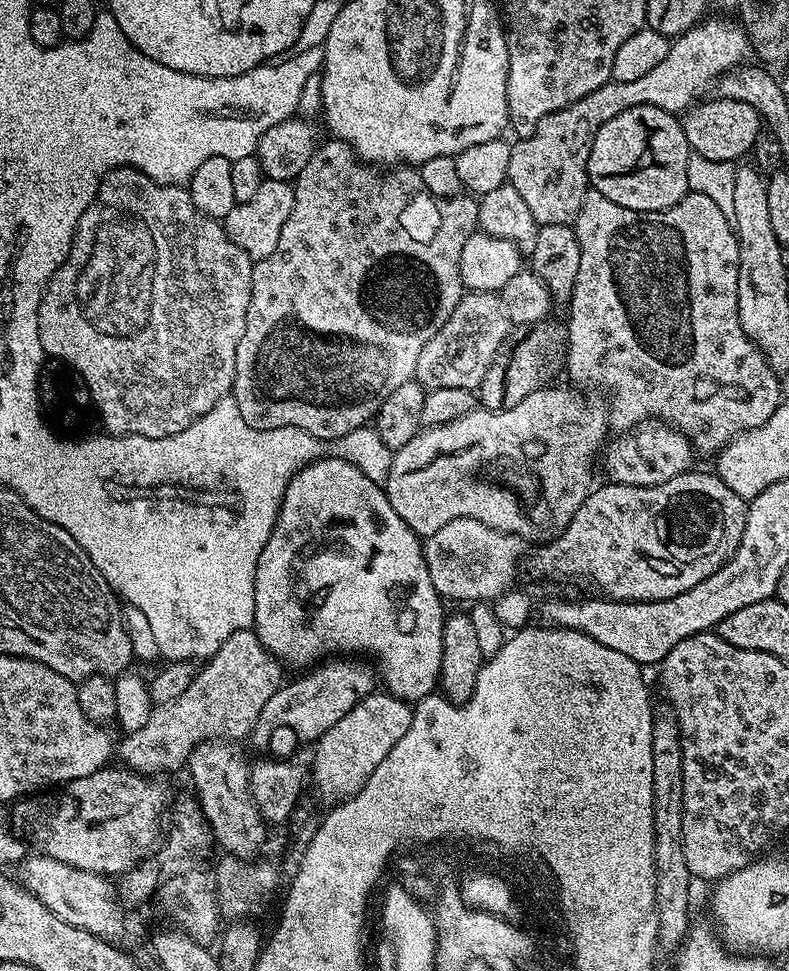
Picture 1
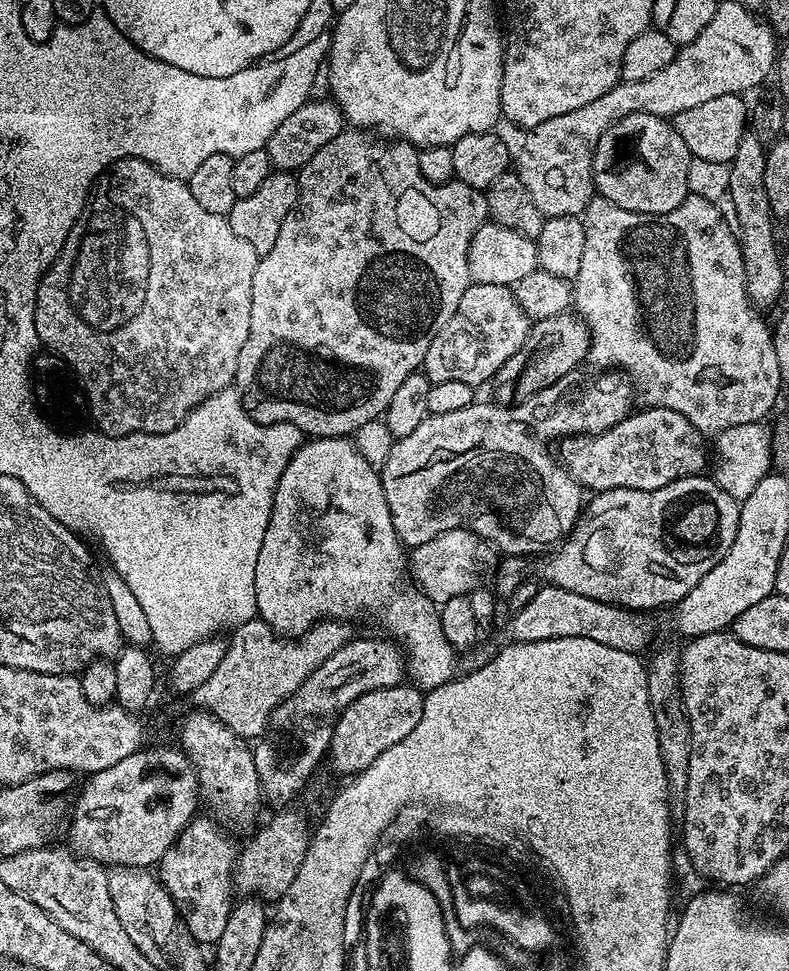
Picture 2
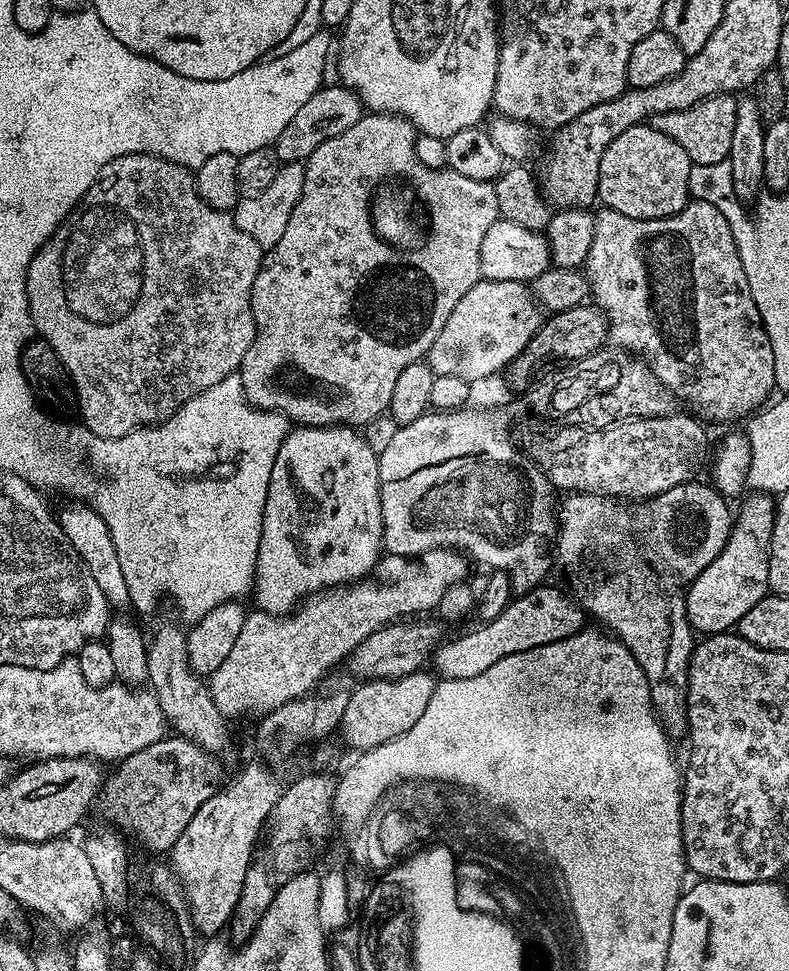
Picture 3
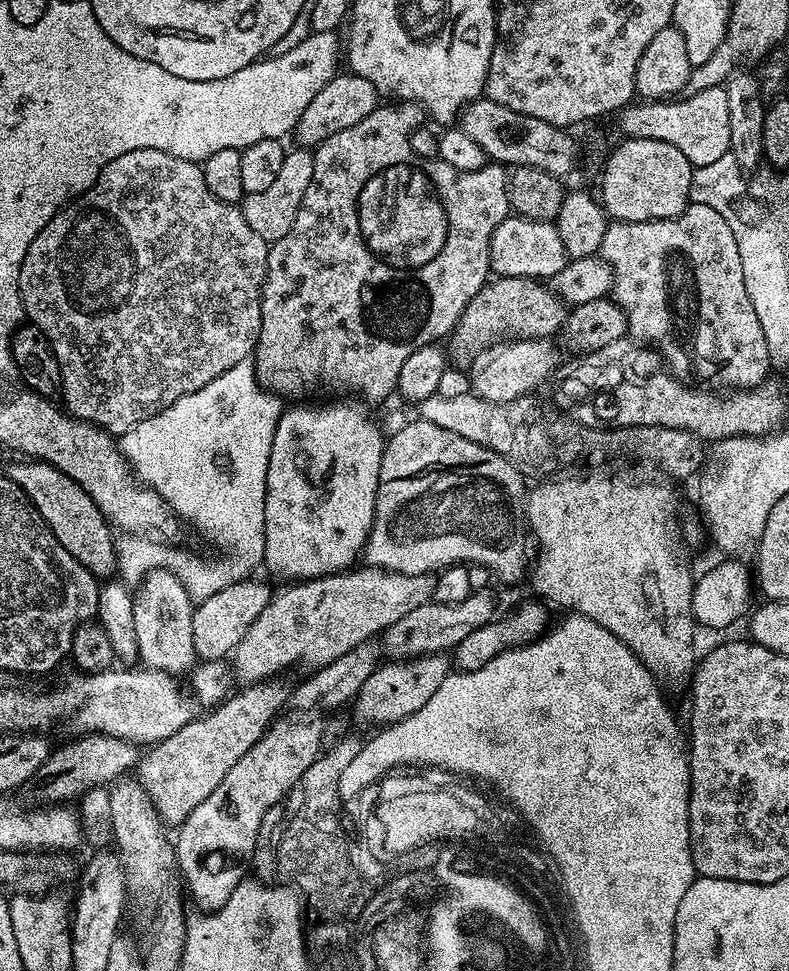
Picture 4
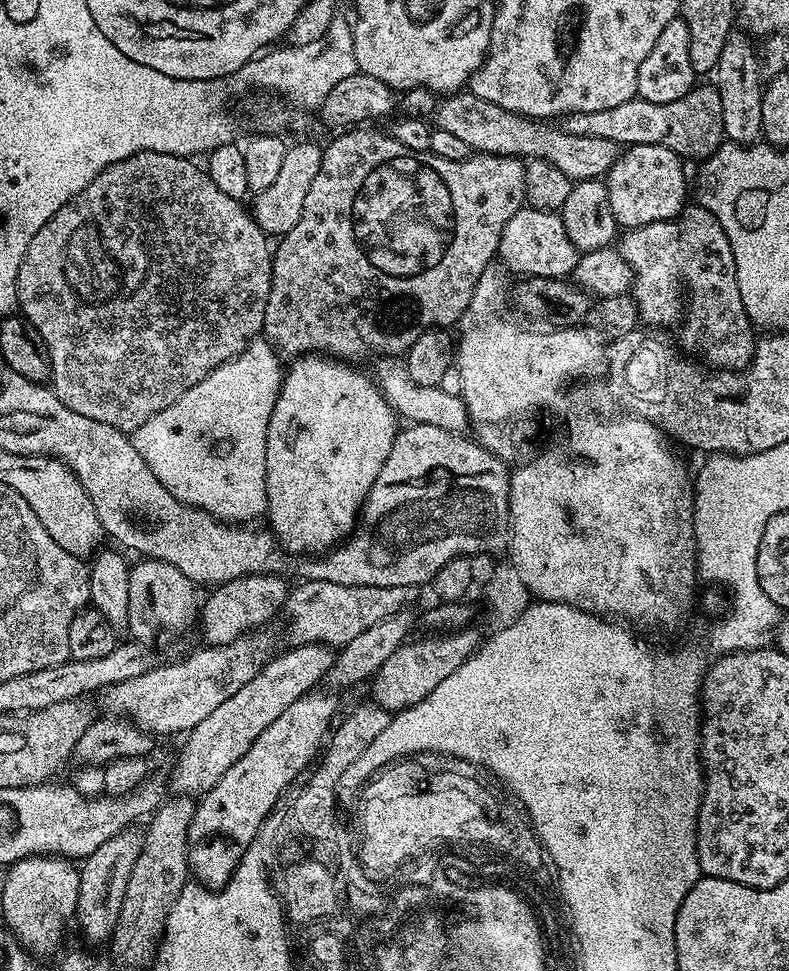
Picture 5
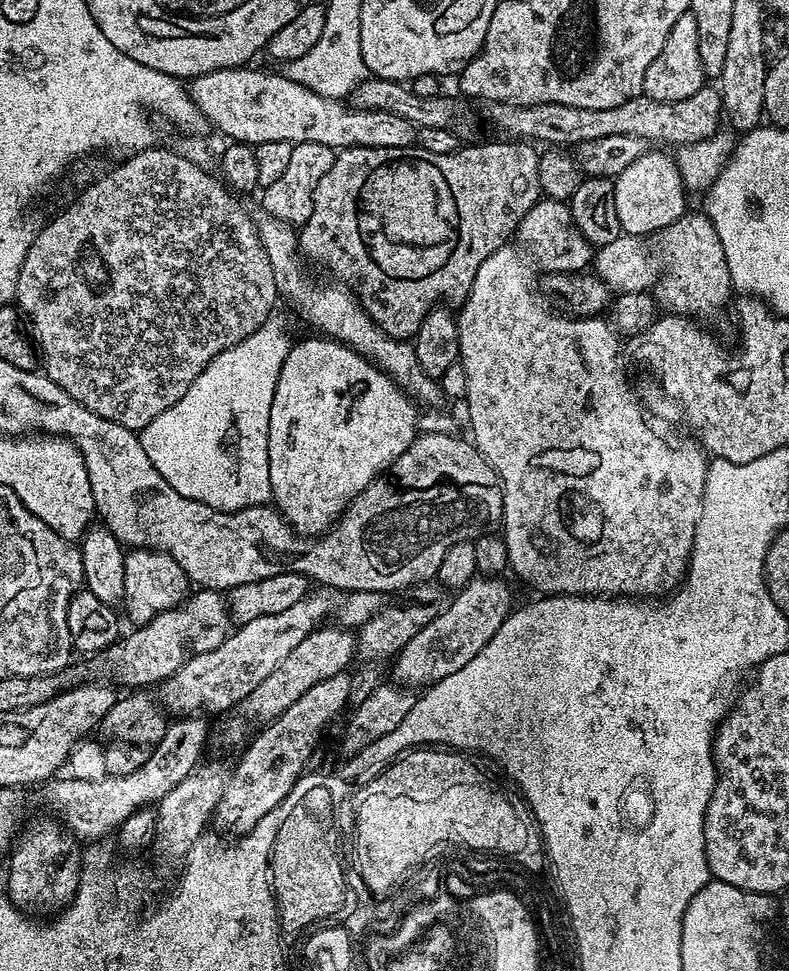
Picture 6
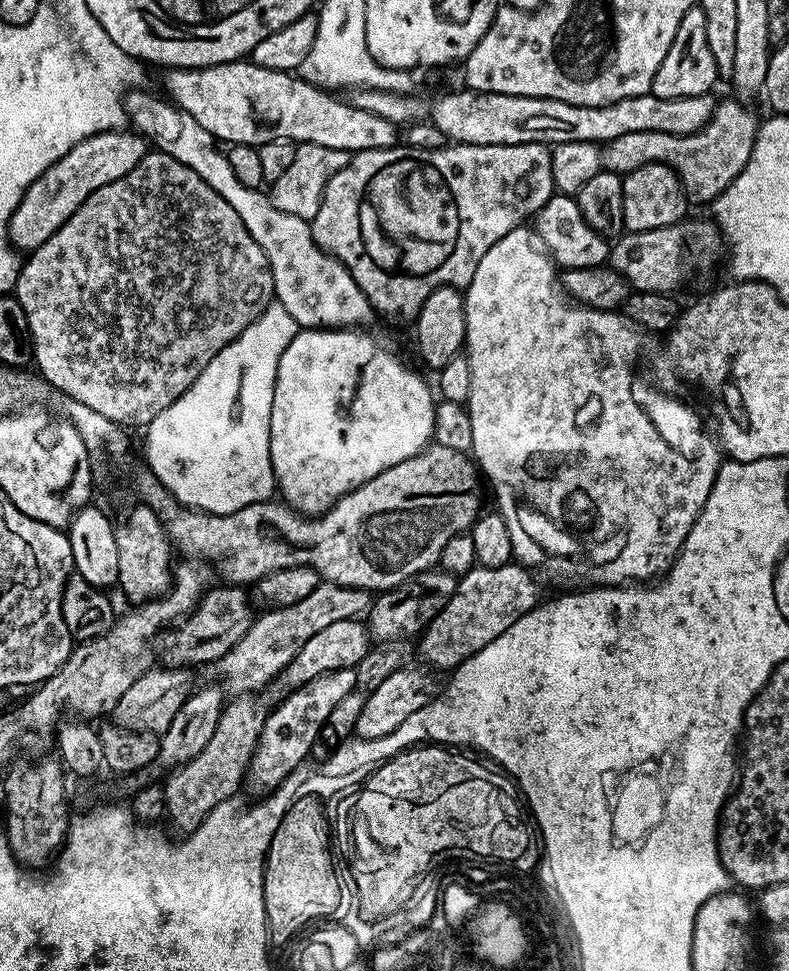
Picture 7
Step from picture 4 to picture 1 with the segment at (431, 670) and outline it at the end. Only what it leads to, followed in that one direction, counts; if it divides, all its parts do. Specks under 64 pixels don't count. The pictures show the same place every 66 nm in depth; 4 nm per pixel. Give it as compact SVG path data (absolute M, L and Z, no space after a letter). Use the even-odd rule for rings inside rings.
M377 690L362 702L358 702L358 706L354 706L354 710L346 714L346 718L338 718L338 722L334 722L334 726L330 726L330 730L326 730L326 734L320 737L315 745L317 748L312 756L310 769L311 783L316 783L315 795L321 801L329 800L329 805L335 806L341 800L349 800L351 796L358 794L358 790L366 786L370 774L374 774L374 770L382 766L382 758L386 758L386 754L390 754L394 746L398 746L398 738L402 738L402 734L410 730L413 711L413 705L409 701L400 700L387 690Z

